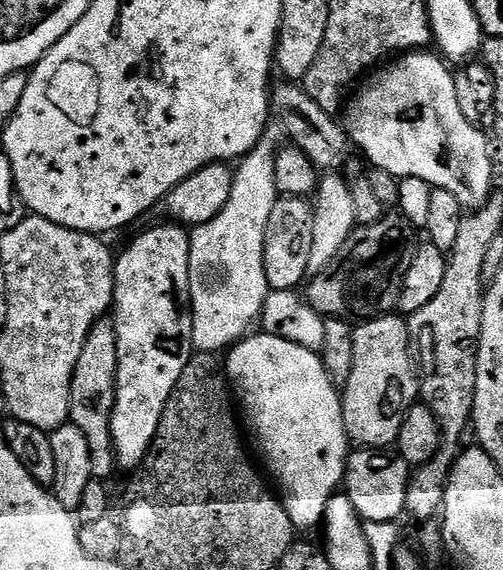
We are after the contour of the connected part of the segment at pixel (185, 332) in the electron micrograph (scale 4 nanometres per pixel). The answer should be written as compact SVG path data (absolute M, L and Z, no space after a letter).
M177 223L154 225L130 241L130 246L117 254L114 263L114 303L112 320L116 331L118 374L116 399L112 415L112 439L118 469L137 470L154 442L164 407L180 380L184 367L194 356L194 315L190 308L190 233Z

